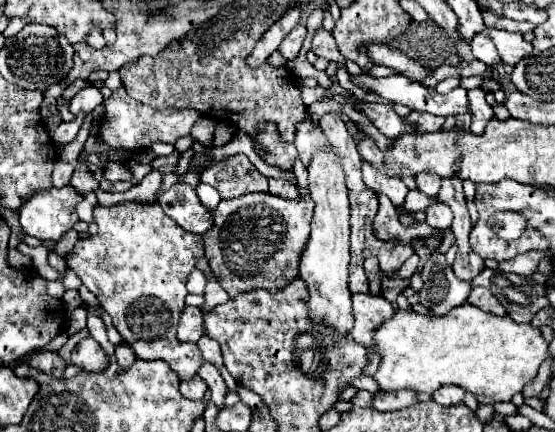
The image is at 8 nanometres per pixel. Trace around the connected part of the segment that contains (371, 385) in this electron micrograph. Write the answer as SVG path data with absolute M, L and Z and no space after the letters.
M362 375L357 378L354 378L350 382L350 386L358 390L367 390L371 393L376 393L380 391L377 382L373 378L366 375Z

